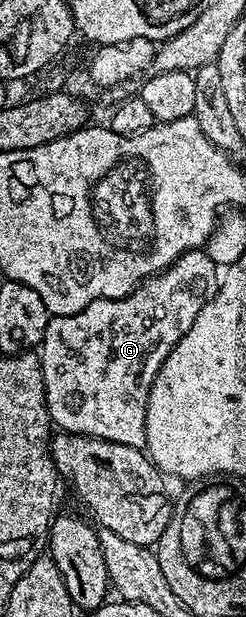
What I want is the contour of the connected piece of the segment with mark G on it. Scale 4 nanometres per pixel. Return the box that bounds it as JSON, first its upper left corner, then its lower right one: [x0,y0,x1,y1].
[38,251,218,449]

